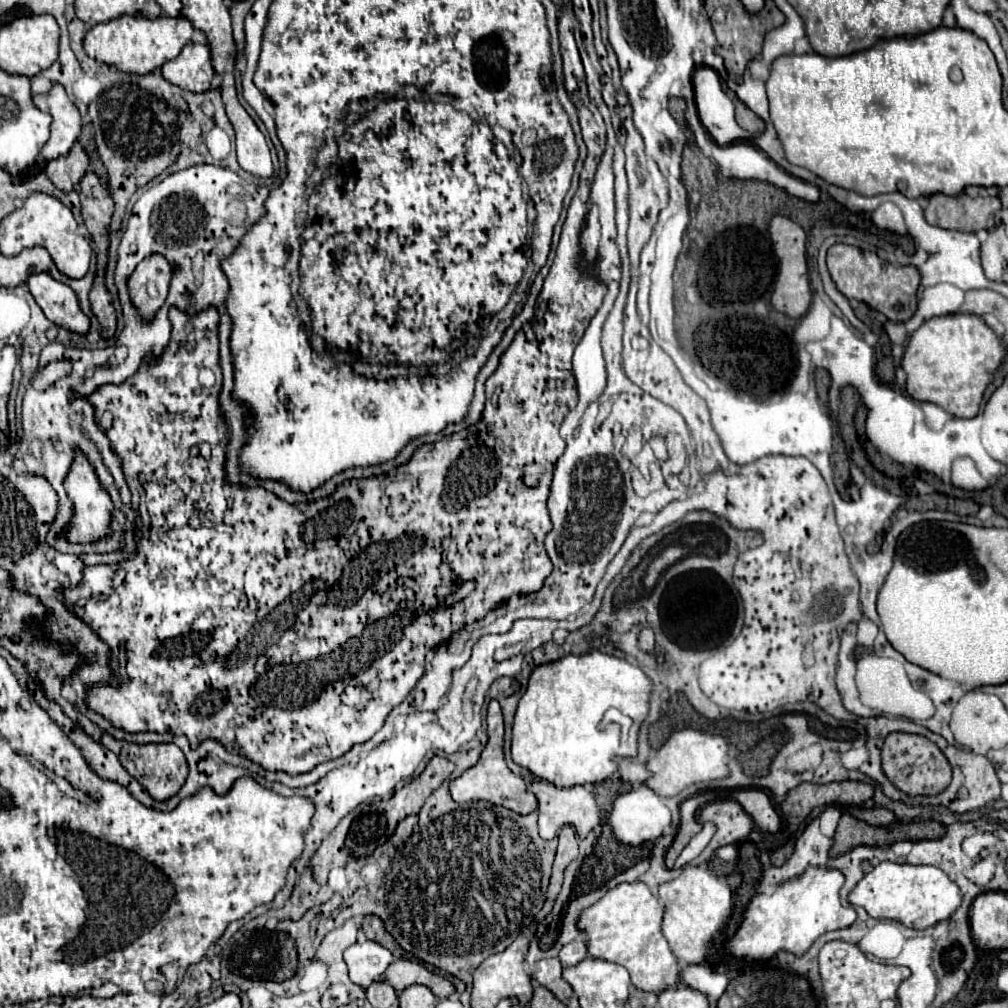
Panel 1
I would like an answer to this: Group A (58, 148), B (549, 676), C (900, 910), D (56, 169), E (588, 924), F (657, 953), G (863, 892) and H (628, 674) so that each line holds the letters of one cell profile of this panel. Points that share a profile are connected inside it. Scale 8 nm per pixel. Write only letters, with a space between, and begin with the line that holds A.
A
B H
C G
D
E F

